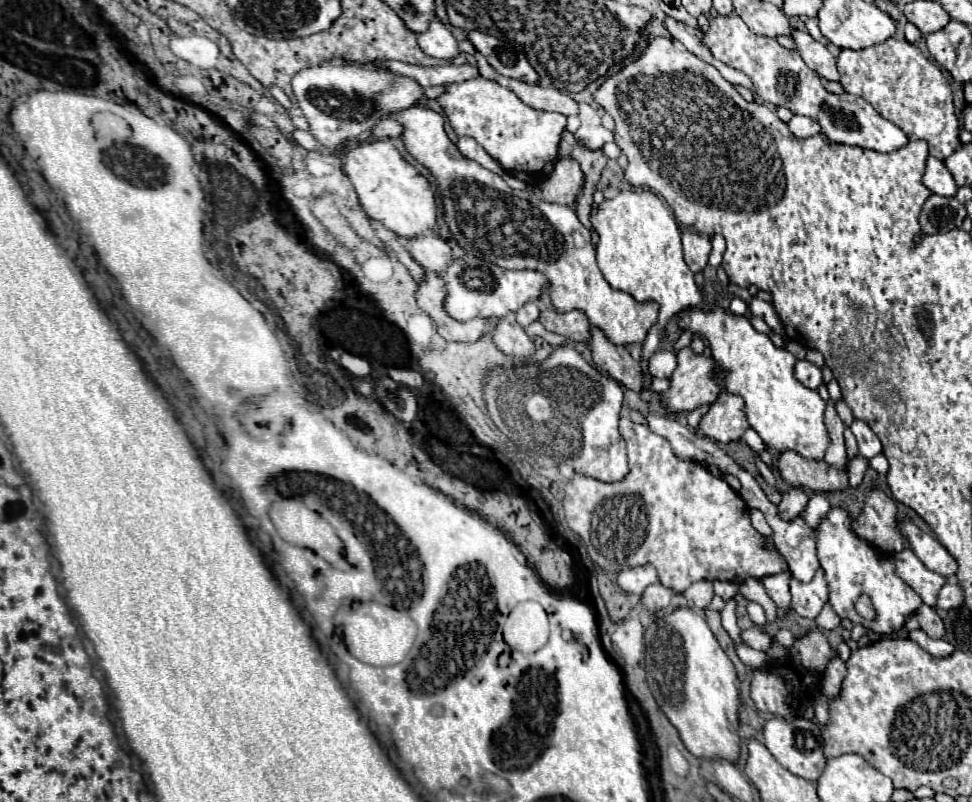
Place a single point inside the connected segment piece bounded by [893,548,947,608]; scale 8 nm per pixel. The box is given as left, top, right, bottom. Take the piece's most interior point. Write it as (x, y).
(909, 568)

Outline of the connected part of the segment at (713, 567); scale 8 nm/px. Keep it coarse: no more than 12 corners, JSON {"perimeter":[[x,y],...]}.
{"perimeter":[[621,418],[629,474],[575,472],[565,520],[675,592],[787,570],[743,498]]}

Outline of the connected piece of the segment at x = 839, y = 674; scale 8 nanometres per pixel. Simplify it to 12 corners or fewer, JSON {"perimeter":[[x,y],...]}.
{"perimeter":[[829,660],[821,680],[821,692],[837,698],[845,678],[845,662]]}

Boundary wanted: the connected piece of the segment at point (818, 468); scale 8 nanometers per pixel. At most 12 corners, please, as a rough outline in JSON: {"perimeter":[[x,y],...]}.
{"perimeter":[[779,458],[783,480],[813,492],[849,490],[847,470],[805,460]]}

